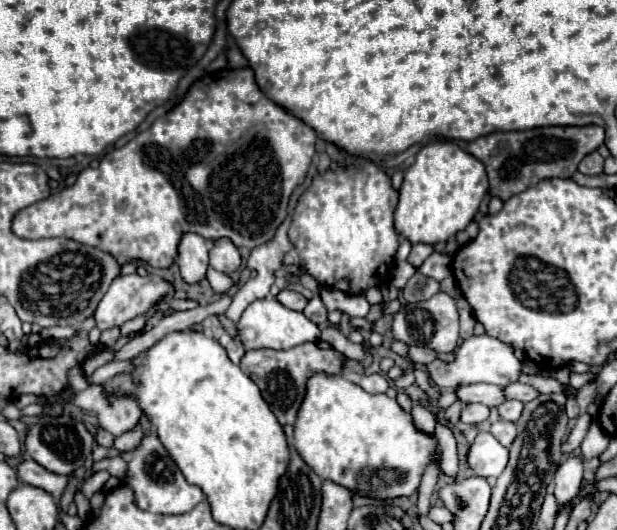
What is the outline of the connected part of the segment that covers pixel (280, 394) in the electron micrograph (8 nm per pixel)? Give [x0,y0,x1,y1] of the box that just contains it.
[240,344,342,424]

